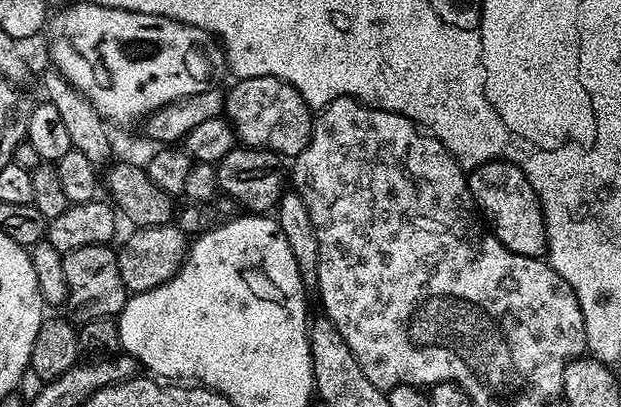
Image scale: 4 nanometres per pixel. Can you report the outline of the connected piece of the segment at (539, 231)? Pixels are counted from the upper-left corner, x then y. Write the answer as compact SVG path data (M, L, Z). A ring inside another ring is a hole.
M486 162L470 171L467 186L475 205L485 215L497 240L521 256L537 258L547 252L547 225L543 219L543 203L535 195L529 180L512 162Z

